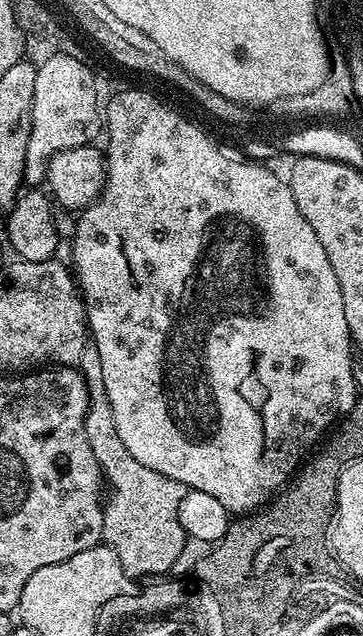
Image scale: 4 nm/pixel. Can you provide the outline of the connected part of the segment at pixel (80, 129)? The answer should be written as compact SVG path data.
M51 54L37 66L37 81L33 84L33 128L29 136L29 152L25 156L24 179L31 184L39 184L47 177L47 165L57 152L69 148L90 146L99 134L99 86L95 74L79 58L71 54Z

